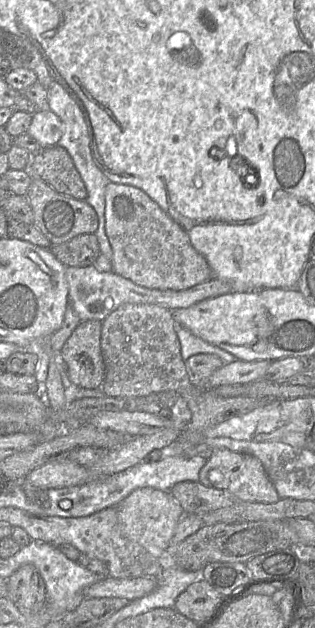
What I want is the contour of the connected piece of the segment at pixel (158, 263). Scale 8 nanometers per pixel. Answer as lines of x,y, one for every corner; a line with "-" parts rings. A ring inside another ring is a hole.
113,182
106,186
105,231
113,252
113,272
136,285
183,291
213,278
206,259
192,246
188,234
137,187

